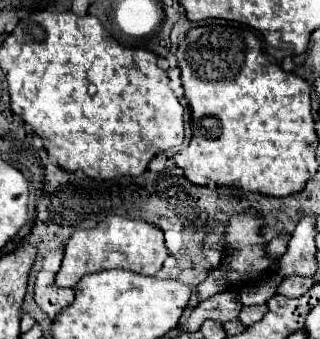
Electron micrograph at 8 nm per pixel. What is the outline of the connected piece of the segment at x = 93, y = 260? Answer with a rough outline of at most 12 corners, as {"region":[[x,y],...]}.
{"region":[[107,216],[75,230],[57,286],[123,268],[155,276],[169,256],[163,232]]}

